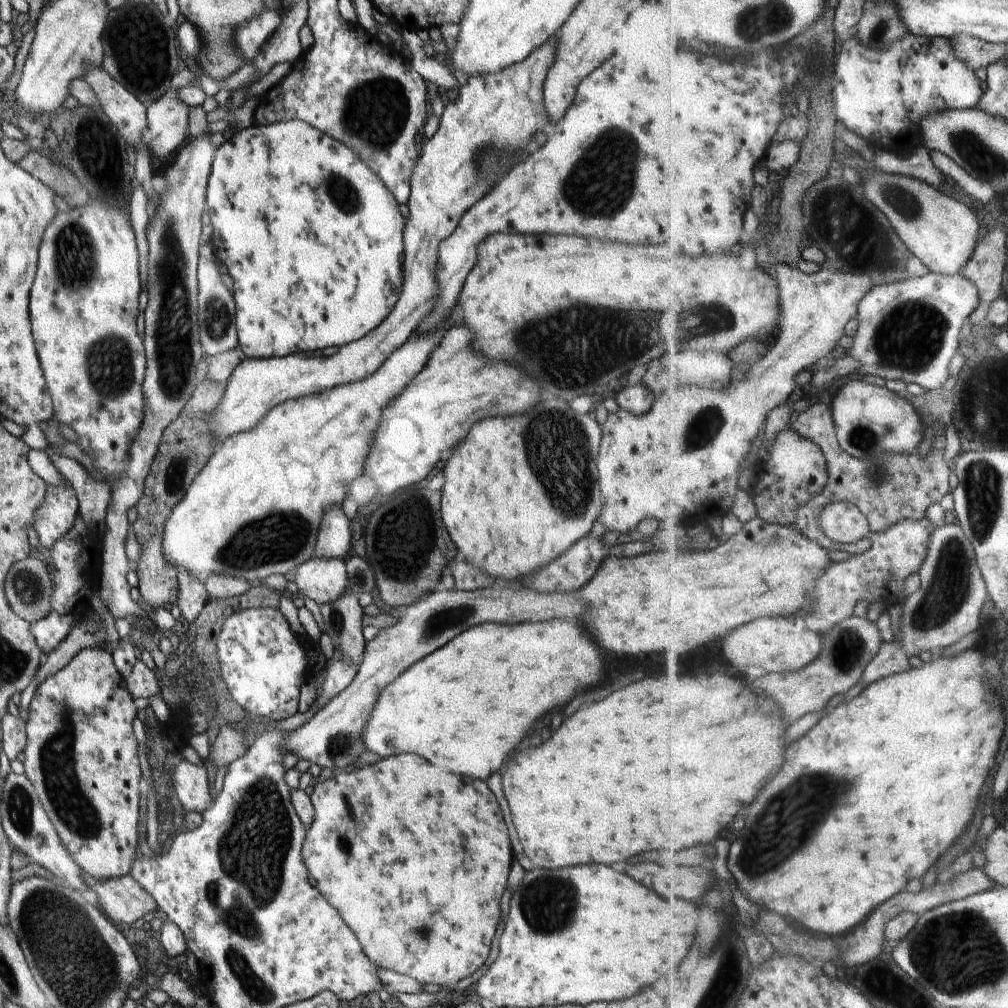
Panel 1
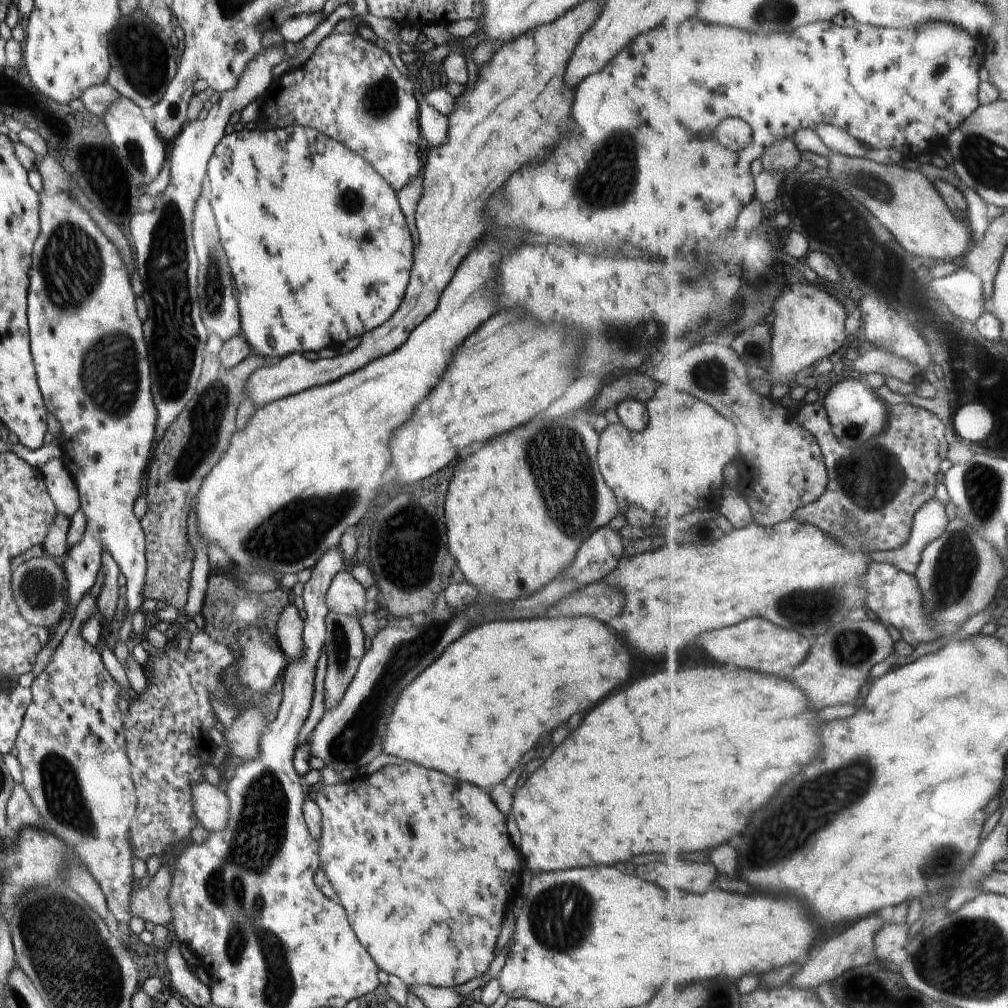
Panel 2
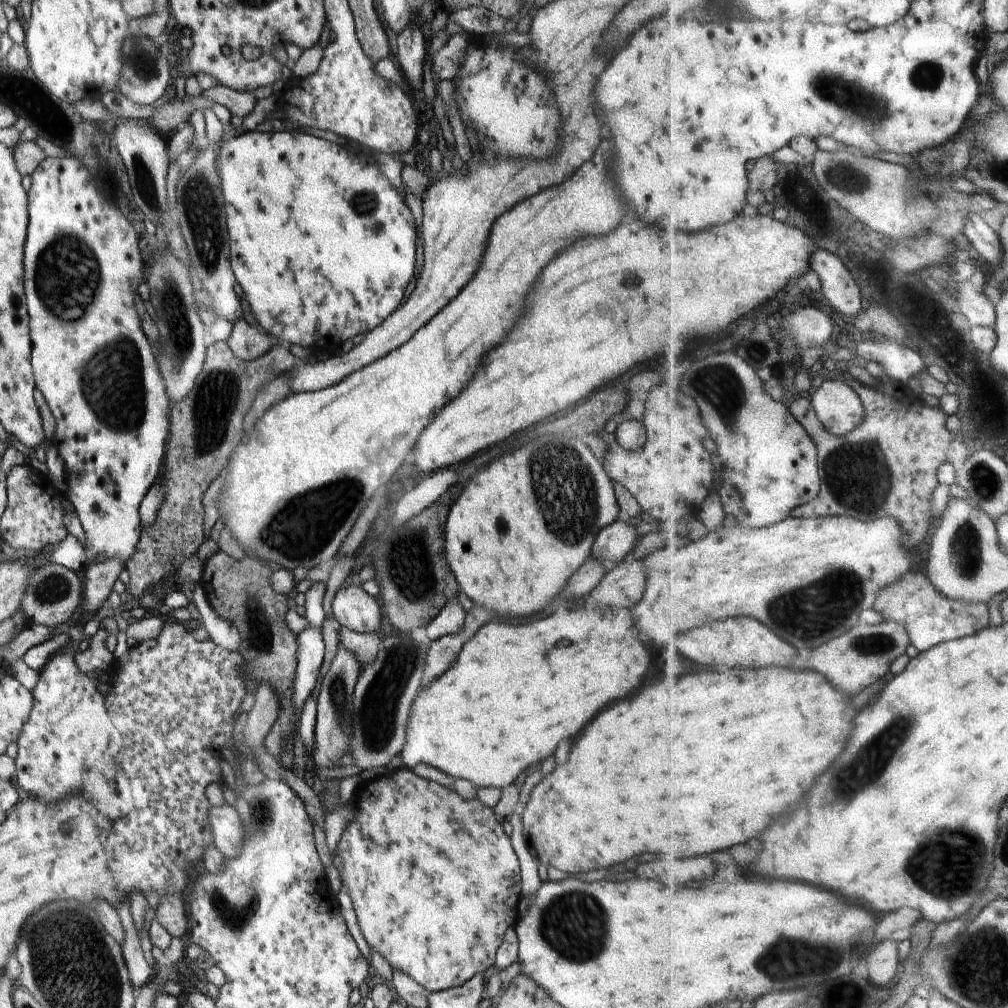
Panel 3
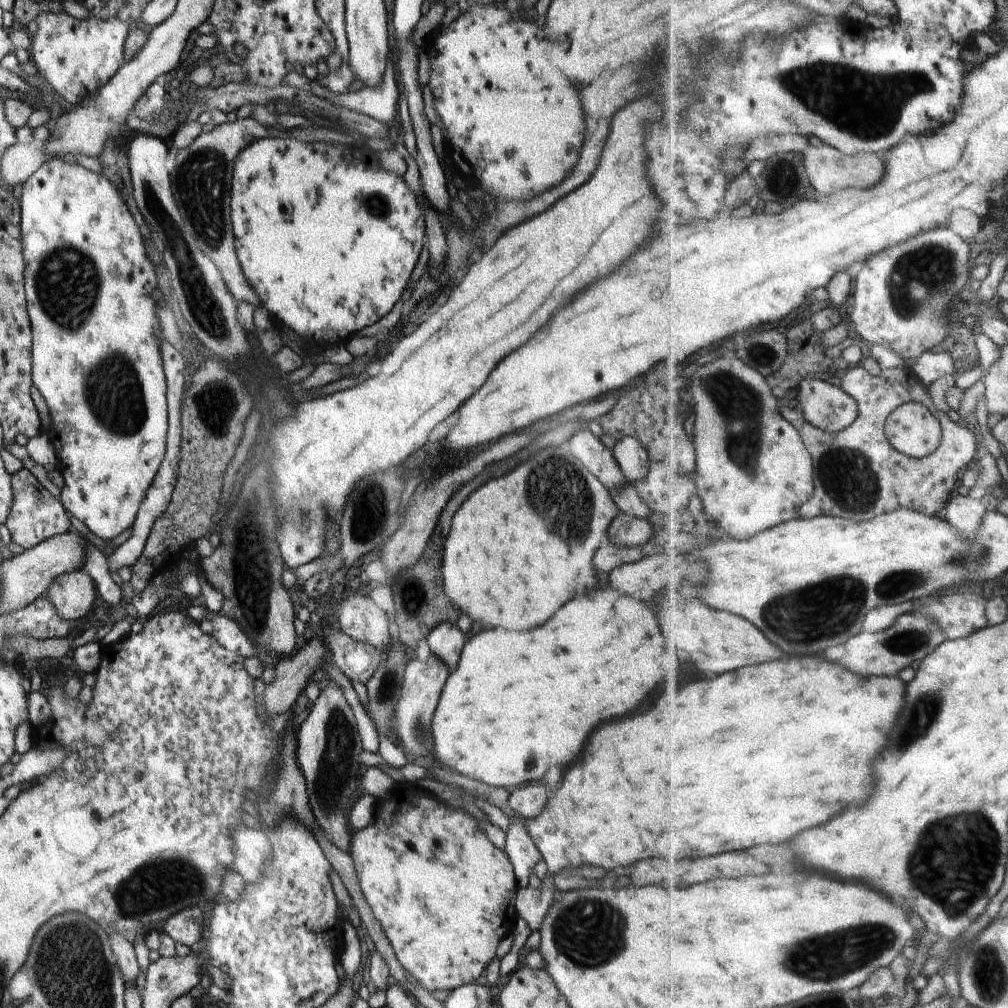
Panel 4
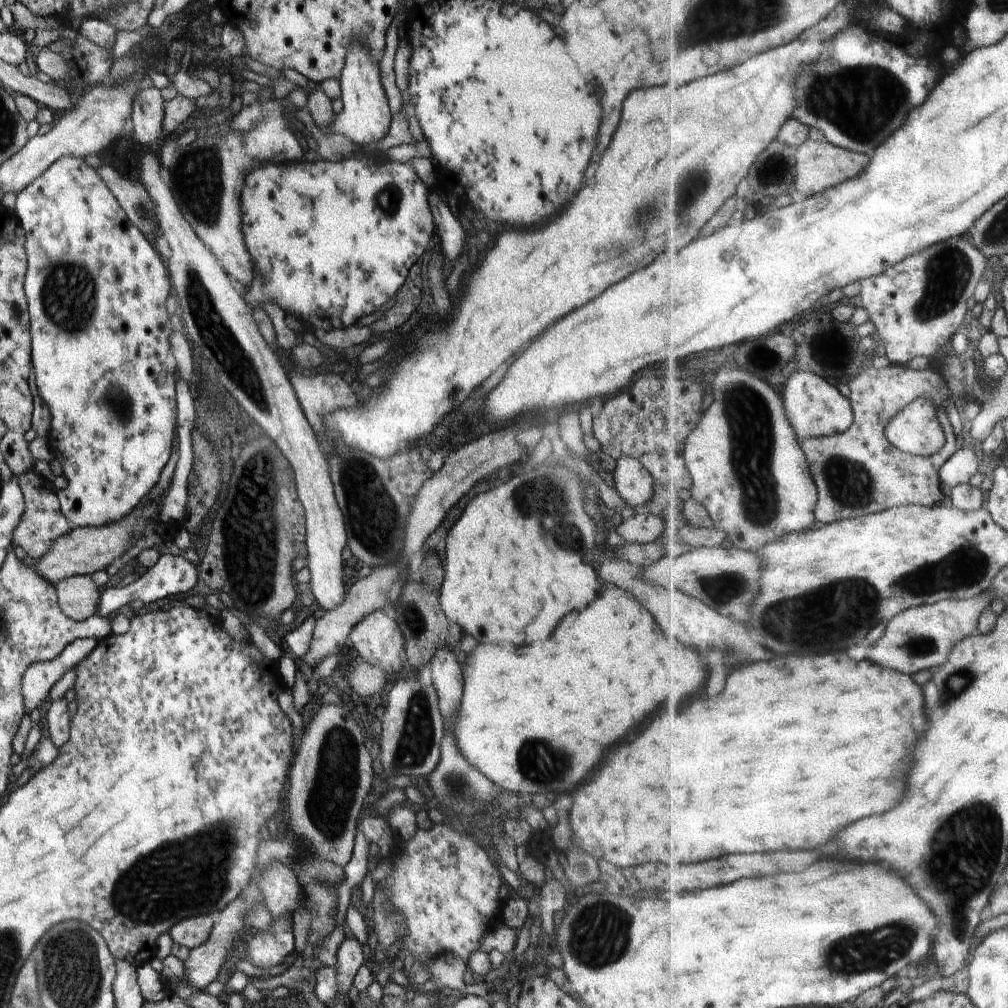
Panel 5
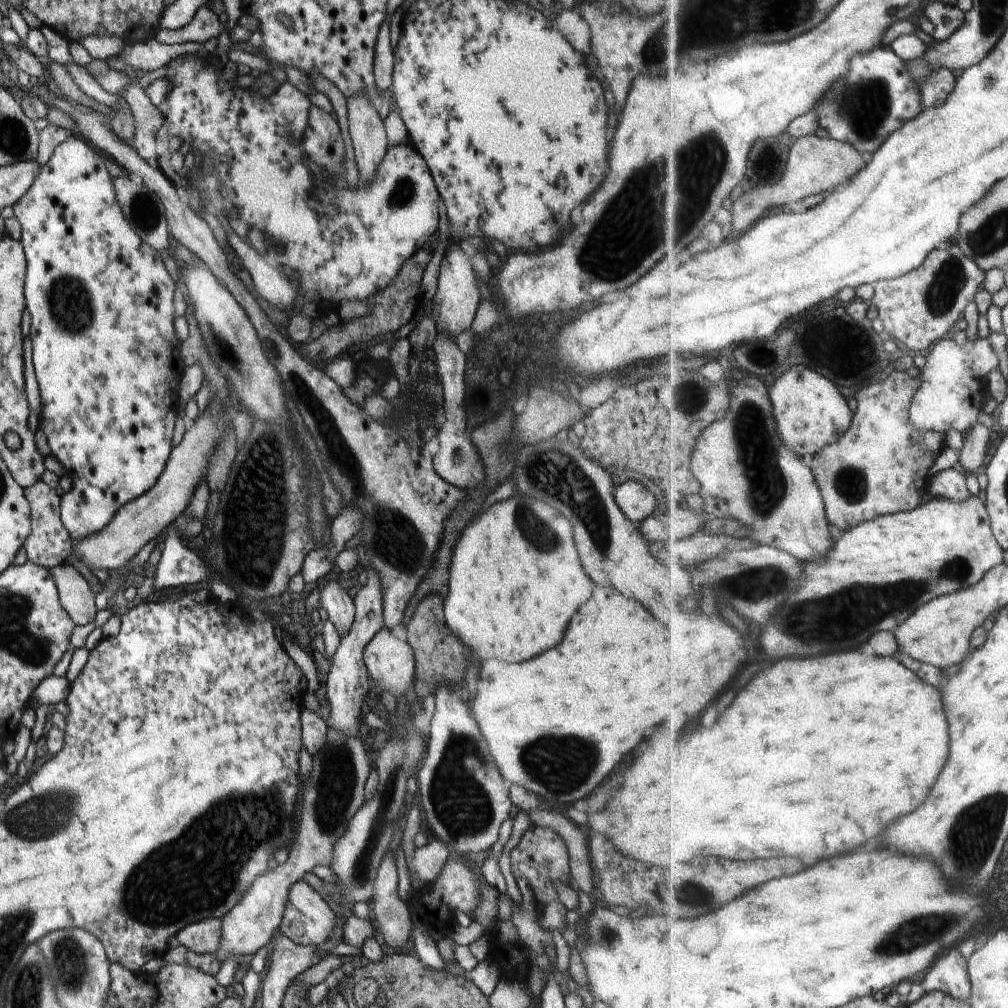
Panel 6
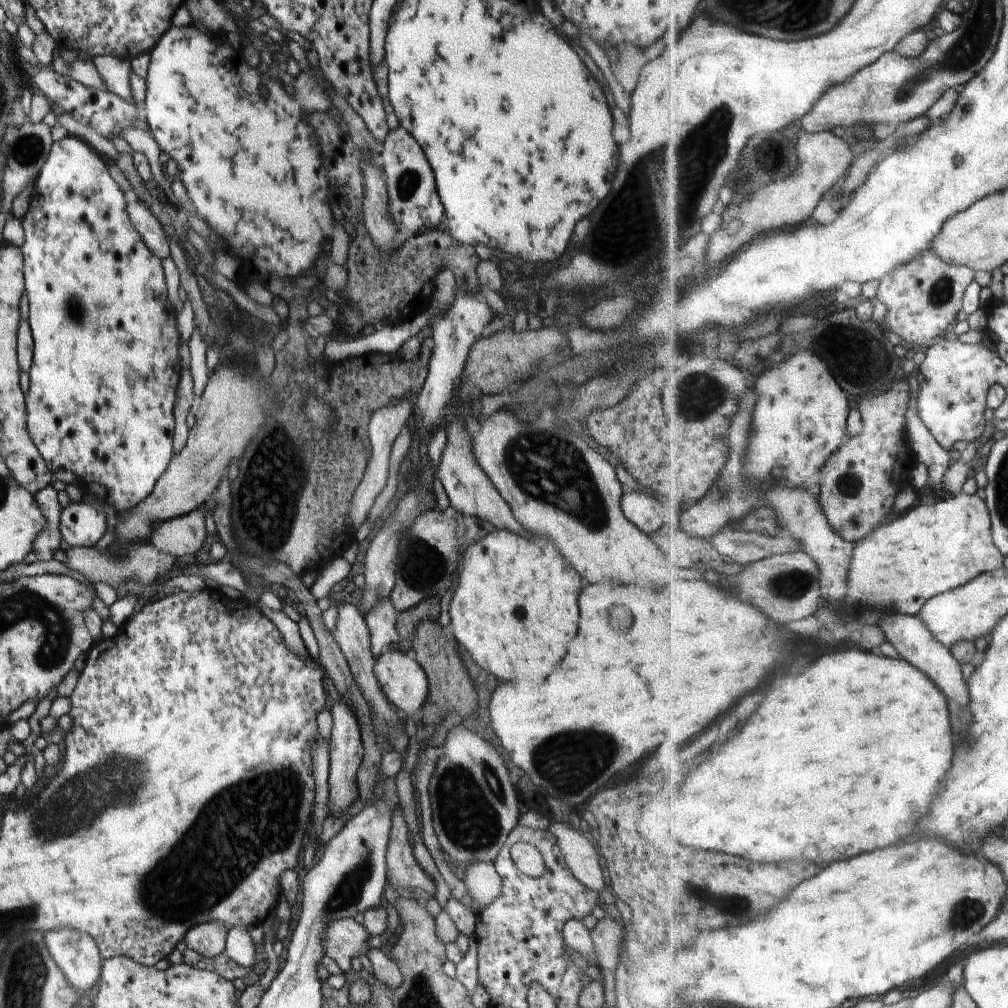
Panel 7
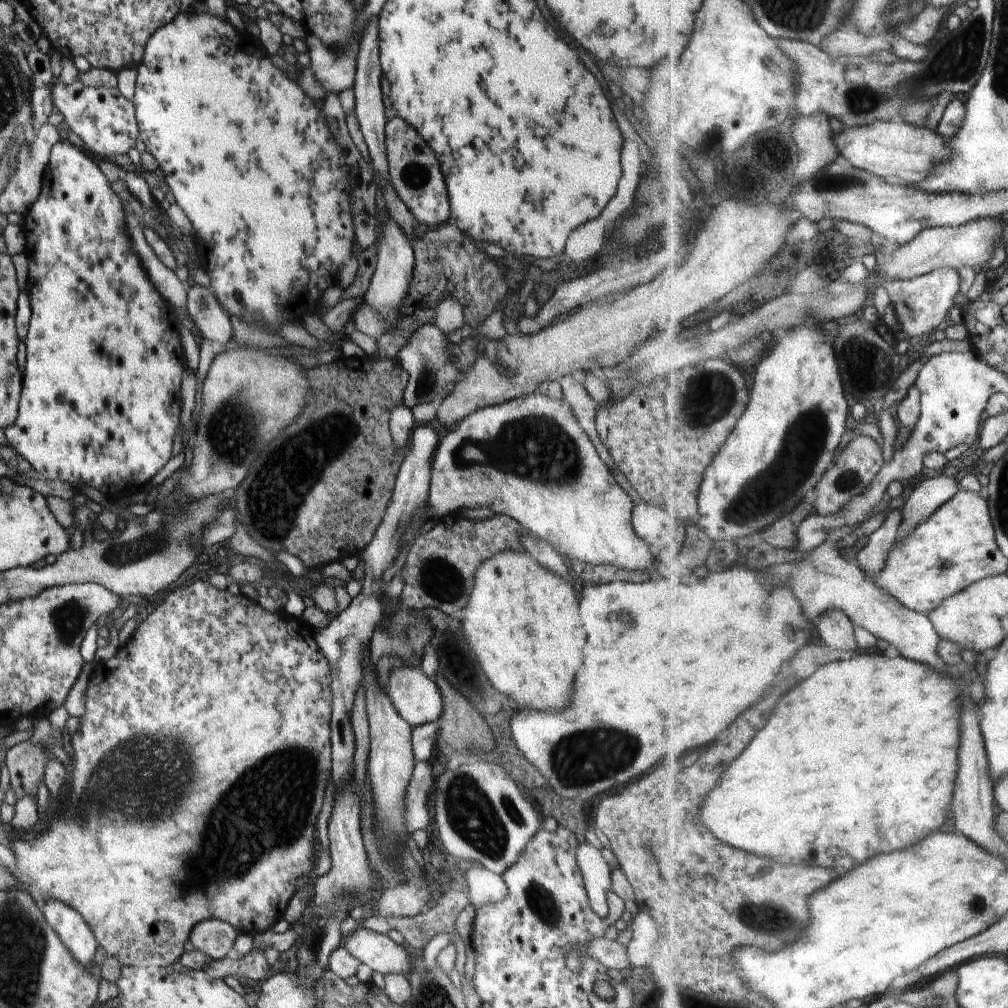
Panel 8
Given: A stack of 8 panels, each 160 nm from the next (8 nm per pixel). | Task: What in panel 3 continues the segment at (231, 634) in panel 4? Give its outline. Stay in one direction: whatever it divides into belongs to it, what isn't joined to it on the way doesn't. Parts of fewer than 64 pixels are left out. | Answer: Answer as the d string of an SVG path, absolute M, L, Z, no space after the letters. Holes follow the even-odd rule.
M200 582L195 583L191 596L192 602L196 604L196 608L200 612L200 619L208 631L210 640L230 652L239 652L241 634L234 625L215 613Z

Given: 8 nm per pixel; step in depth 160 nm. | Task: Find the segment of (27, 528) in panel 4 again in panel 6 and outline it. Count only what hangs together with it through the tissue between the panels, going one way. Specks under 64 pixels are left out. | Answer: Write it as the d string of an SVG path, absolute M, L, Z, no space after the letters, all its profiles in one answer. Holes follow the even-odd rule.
M42 480L24 489L24 496L31 508L31 531L23 544L27 560L47 569L67 562L74 553L74 541L61 521L61 497Z

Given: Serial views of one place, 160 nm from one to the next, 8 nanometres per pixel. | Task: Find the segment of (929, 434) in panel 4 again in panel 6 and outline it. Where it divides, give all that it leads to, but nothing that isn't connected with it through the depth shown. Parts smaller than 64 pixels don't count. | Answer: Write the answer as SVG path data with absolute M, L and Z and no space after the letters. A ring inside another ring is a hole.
M987 338L968 342L965 346L960 346L954 339L943 339L927 356L927 363L921 371L922 386L911 406L911 421L922 432L938 431L943 435L950 434L952 430L969 432L978 424L984 410L988 397L985 383L1000 368L998 354Z

